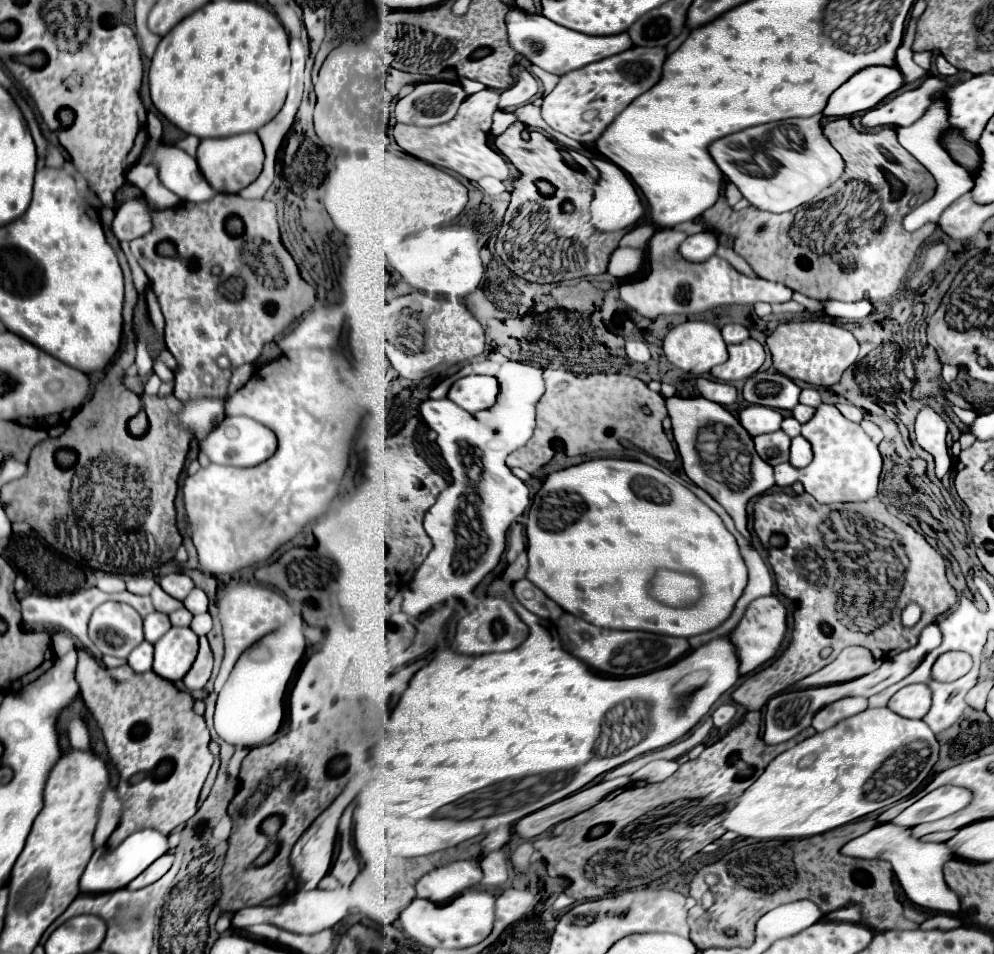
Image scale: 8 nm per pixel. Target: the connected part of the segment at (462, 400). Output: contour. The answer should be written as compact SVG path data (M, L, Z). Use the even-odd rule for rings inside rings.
M466 376L452 384L448 398L468 412L478 412L496 402L498 390L498 380L494 376Z

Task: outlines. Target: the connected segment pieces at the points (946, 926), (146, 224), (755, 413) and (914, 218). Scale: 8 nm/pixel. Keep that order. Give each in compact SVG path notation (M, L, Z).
M936 914L932 918L928 918L924 924L920 924L922 930L952 930L952 928L960 928L962 926L962 920L958 916L952 916L952 914Z
M130 198L116 210L112 230L118 240L134 240L152 230L152 214L134 202L136 200Z
M748 406L740 412L738 418L740 418L740 424L752 436L760 436L760 434L780 430L780 422L782 422L782 414L778 410L764 408L764 406Z
M938 100L918 122L914 122L912 126L906 126L906 128L898 128L898 142L920 162L926 166L926 170L936 178L936 194L934 198L930 198L928 202L924 202L922 206L914 208L906 218L904 218L904 228L906 230L918 230L920 226L924 226L926 222L938 222L940 214L956 200L960 198L962 194L970 192L972 190L972 176L966 168L962 168L960 164L956 164L950 154L940 146L940 136L944 130L948 130L948 122L946 122L948 114L946 114L946 106L944 106L944 100Z

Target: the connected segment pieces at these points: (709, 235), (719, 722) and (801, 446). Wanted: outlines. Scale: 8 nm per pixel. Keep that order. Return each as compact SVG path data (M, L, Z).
M710 230L688 236L680 246L680 254L692 262L704 262L710 256L714 256L716 250L718 250L718 236Z
M726 704L726 706L720 706L714 714L712 714L712 718L714 718L714 726L724 726L724 724L728 724L732 718L736 716L736 706L734 704Z
M796 436L792 438L792 446L790 446L790 464L794 468L804 468L812 462L812 448L806 442L806 438Z

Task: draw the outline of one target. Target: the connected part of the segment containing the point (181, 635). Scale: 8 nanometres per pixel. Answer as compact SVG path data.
M170 628L156 644L154 644L154 666L152 670L176 682L184 678L190 670L198 652L198 636L190 628Z

